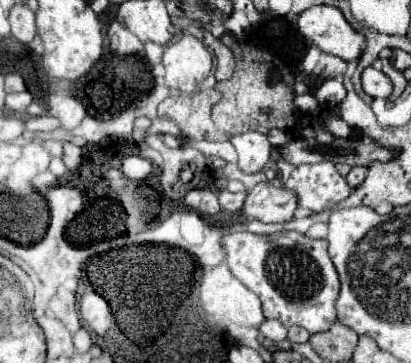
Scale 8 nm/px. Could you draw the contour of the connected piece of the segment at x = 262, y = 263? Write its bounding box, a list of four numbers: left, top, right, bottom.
[223,231,339,333]

